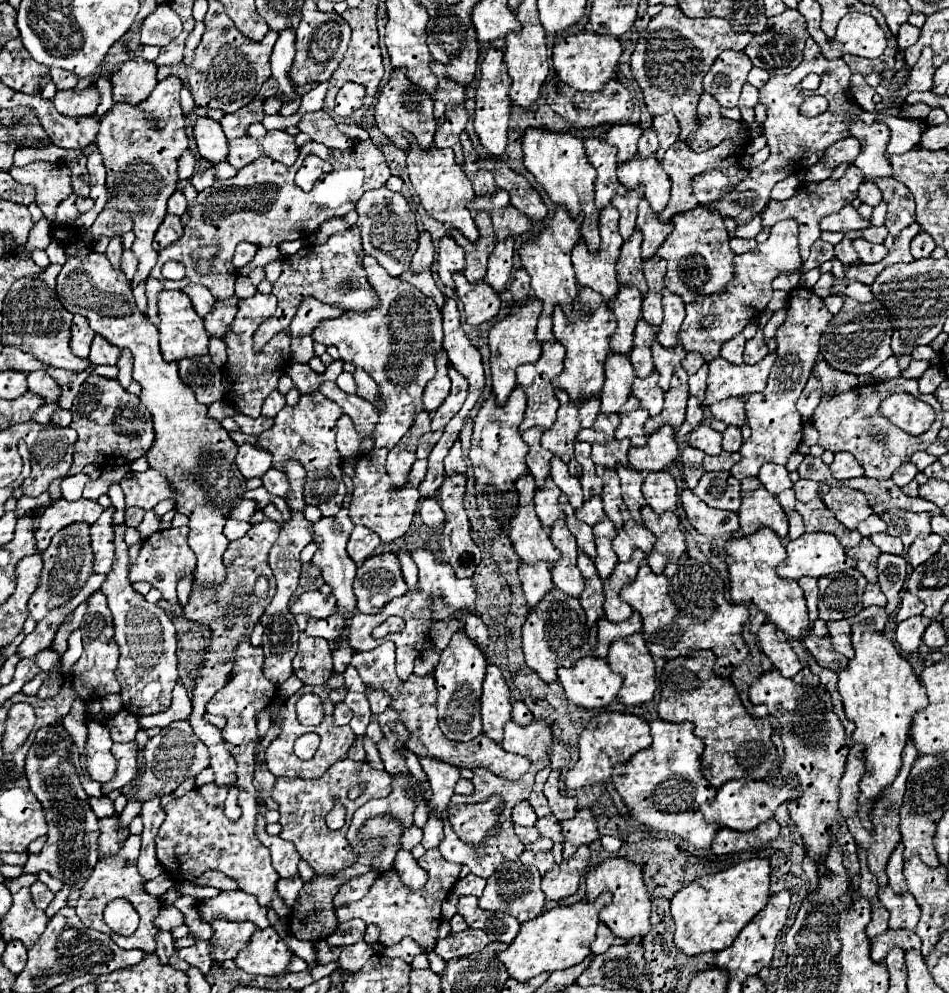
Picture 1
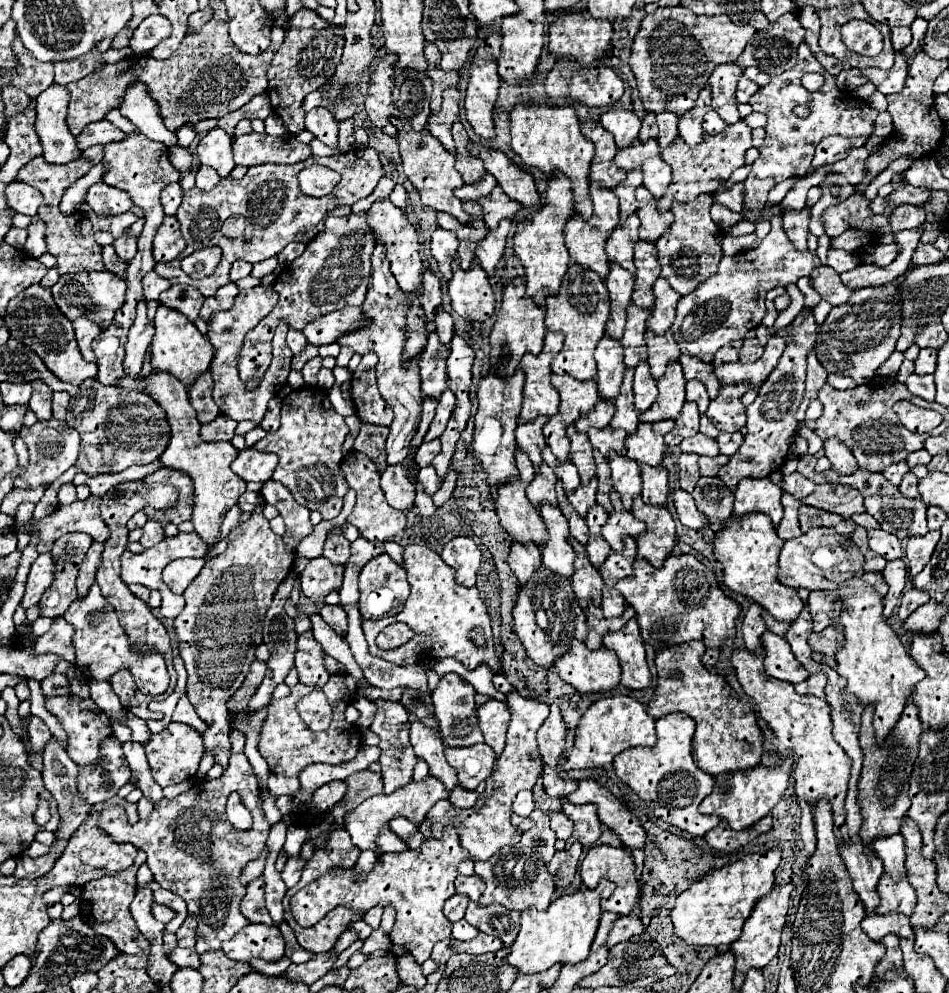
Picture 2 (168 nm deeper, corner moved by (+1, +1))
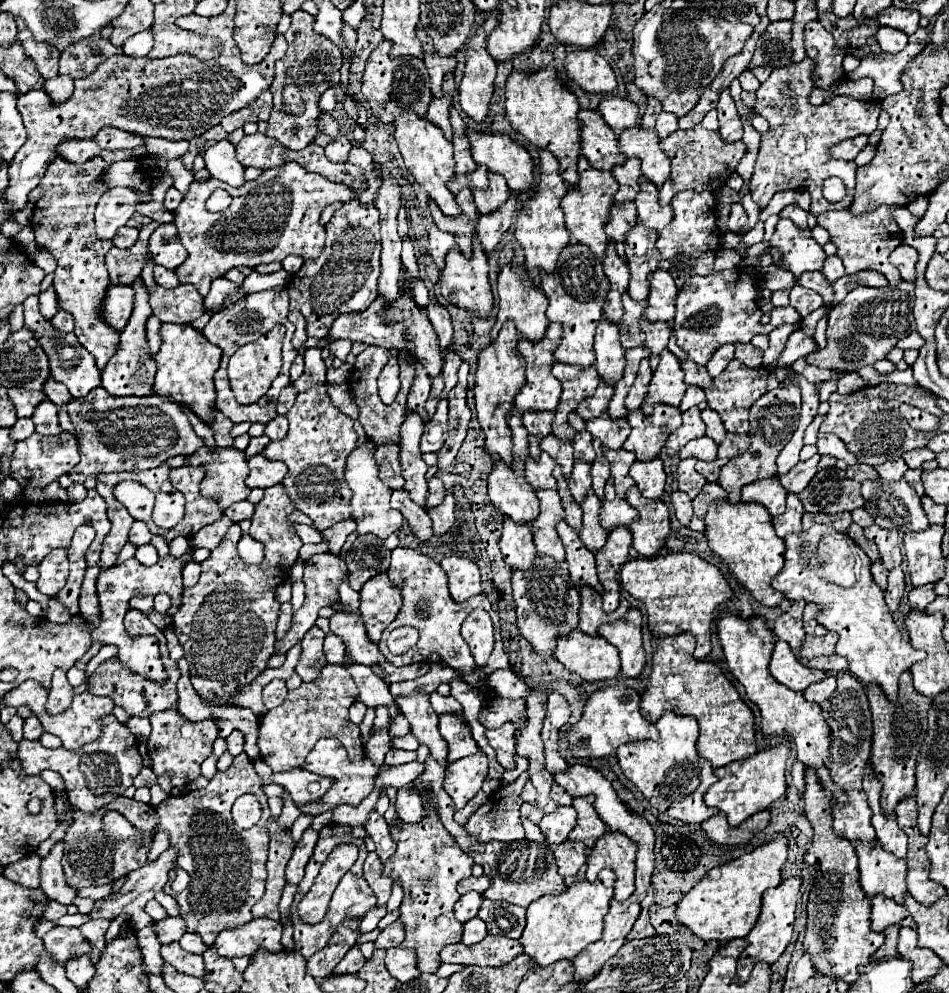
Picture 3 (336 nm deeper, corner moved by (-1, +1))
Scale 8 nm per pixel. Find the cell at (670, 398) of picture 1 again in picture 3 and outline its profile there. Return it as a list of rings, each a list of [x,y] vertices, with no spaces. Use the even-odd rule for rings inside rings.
[[[664,350],[664,354],[660,354],[660,364],[654,370],[648,396],[642,404],[642,412],[652,414],[656,404],[668,404],[668,406],[678,408],[686,392],[686,386],[688,384],[684,382],[680,360],[670,350]]]

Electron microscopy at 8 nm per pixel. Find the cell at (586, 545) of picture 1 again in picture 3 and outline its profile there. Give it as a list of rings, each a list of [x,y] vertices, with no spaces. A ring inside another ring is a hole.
[[[556,466],[556,470],[554,470],[554,476],[556,476],[556,480],[558,480],[558,494],[560,494],[560,498],[562,498],[562,506],[564,506],[564,512],[566,512],[566,524],[568,524],[570,528],[574,528],[576,532],[580,532],[580,526],[582,526],[582,510],[580,510],[580,506],[574,502],[572,494],[568,494],[568,482],[566,482],[566,478],[562,476],[562,472],[560,472],[558,466]]]

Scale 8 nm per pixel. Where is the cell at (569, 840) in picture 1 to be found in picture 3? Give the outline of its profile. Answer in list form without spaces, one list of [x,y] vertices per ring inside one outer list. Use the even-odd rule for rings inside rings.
[[[584,796],[584,798],[574,800],[572,806],[578,812],[578,822],[568,836],[568,840],[574,840],[574,842],[580,840],[588,848],[592,848],[596,844],[596,840],[606,834],[606,824],[598,818],[592,804],[594,804],[594,796]]]

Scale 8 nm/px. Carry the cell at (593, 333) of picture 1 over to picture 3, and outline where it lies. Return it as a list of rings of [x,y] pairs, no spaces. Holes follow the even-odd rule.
[[[572,242],[568,244],[560,258],[554,274],[542,274],[542,290],[550,300],[546,318],[550,322],[560,322],[564,326],[562,342],[554,352],[556,362],[588,368],[594,364],[594,332],[602,320],[602,306],[608,294],[608,278],[602,272],[602,262],[588,250],[588,246]]]

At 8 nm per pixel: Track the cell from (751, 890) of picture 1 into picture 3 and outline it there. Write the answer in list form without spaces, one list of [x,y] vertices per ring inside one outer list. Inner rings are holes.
[[[776,838],[768,844],[754,848],[736,860],[712,868],[702,876],[702,880],[682,898],[678,904],[678,922],[690,928],[702,940],[730,942],[748,936],[760,914],[760,900],[764,890],[778,886],[782,882],[780,868],[786,862],[788,842],[786,838]]]

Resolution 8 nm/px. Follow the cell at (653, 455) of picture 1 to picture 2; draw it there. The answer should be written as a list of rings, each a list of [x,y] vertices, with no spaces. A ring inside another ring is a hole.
[[[660,420],[654,424],[638,424],[636,432],[626,438],[626,456],[638,464],[658,466],[664,458],[664,434],[674,428],[674,420]]]

